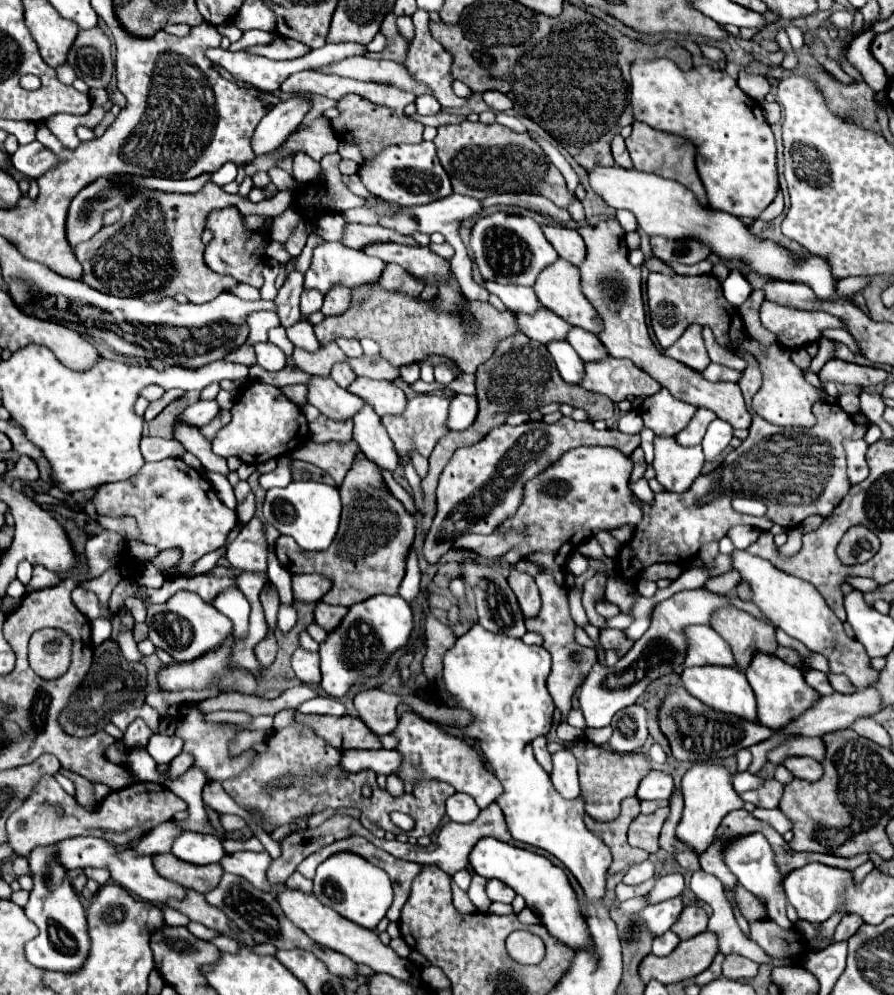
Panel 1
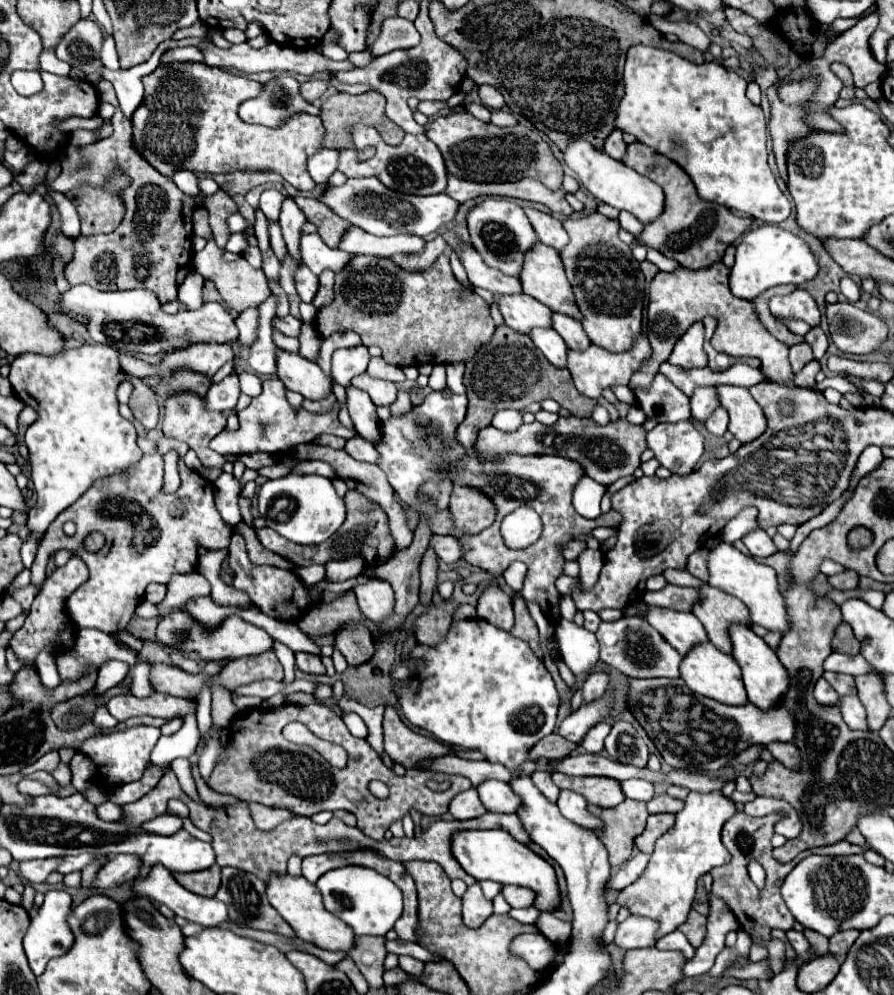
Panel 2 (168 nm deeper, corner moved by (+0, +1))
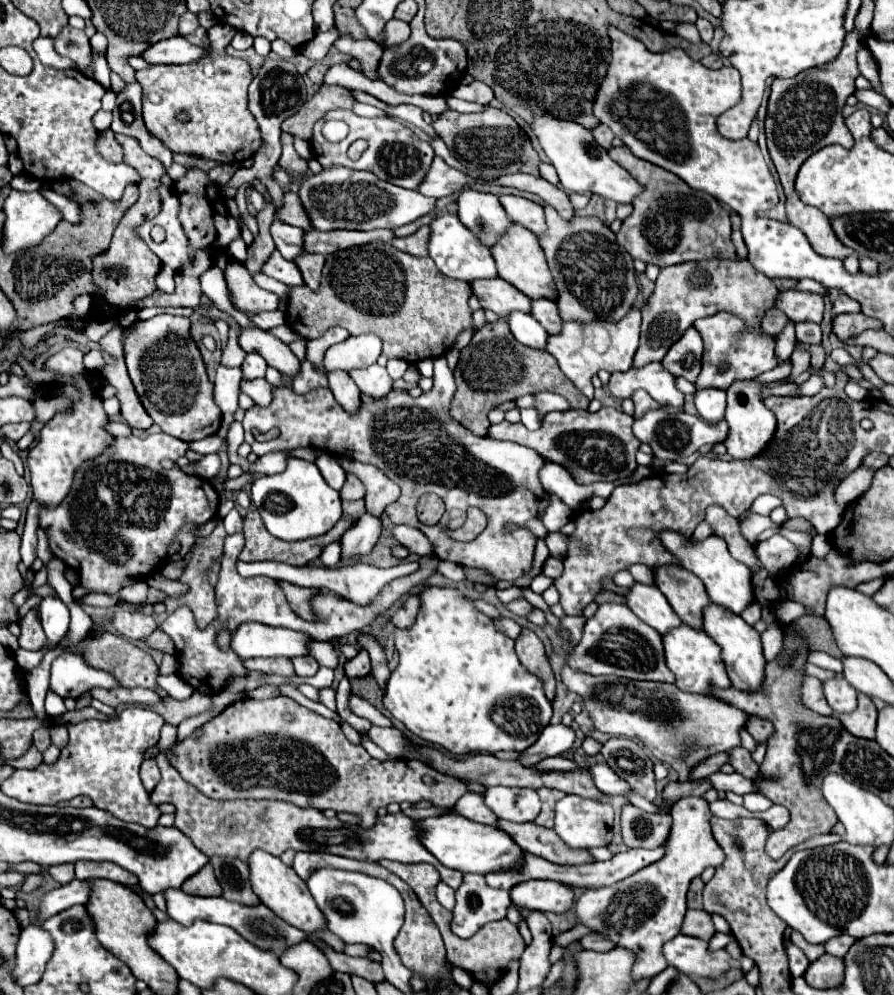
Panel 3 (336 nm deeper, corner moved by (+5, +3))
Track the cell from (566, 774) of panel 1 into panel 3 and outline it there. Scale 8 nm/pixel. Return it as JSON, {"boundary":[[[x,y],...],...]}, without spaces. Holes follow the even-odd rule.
{"boundary":[[[566,795],[556,803],[554,831],[570,849],[592,849],[610,845],[612,825],[614,825],[614,809],[606,801],[584,799],[580,795]]]}

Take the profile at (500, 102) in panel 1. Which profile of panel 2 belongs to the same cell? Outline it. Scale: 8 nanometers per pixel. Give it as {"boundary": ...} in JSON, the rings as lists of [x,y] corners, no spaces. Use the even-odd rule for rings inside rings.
{"boundary":[[[481,85],[479,87],[479,97],[481,97],[481,103],[485,107],[489,107],[489,109],[501,109],[505,105],[503,95],[491,85]]]}

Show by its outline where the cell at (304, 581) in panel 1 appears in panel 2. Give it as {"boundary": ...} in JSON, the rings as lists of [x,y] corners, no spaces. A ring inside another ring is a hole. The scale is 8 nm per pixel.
{"boundary":[[[359,557],[345,559],[345,561],[329,561],[329,563],[325,565],[325,579],[327,579],[329,583],[353,579],[353,577],[361,575],[363,565],[365,565],[365,563],[363,563],[363,559],[359,559]]]}

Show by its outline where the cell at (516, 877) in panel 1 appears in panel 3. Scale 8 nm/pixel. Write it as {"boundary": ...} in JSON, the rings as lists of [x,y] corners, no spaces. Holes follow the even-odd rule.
{"boundary":[[[454,811],[438,815],[438,817],[428,817],[422,821],[416,821],[416,827],[418,827],[420,843],[434,857],[438,857],[442,865],[456,869],[460,873],[482,873],[482,875],[486,875],[492,871],[514,869],[522,859],[522,849],[502,829],[468,821],[466,817],[462,817]]]}

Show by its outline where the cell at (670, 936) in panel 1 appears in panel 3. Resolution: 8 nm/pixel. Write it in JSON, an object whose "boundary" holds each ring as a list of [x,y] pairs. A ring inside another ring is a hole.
{"boundary":[[[676,935],[664,943],[664,957],[670,967],[690,977],[718,979],[732,967],[732,957],[728,951],[710,951],[708,941],[688,935]]]}

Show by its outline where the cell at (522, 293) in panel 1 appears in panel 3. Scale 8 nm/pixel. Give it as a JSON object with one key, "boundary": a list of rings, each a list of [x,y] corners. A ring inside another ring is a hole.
{"boundary":[[[452,213],[436,215],[430,223],[430,239],[428,239],[428,255],[434,259],[438,271],[450,279],[476,281],[476,279],[492,279],[498,275],[496,263],[488,247],[484,247],[476,235],[462,225],[462,221]]]}

